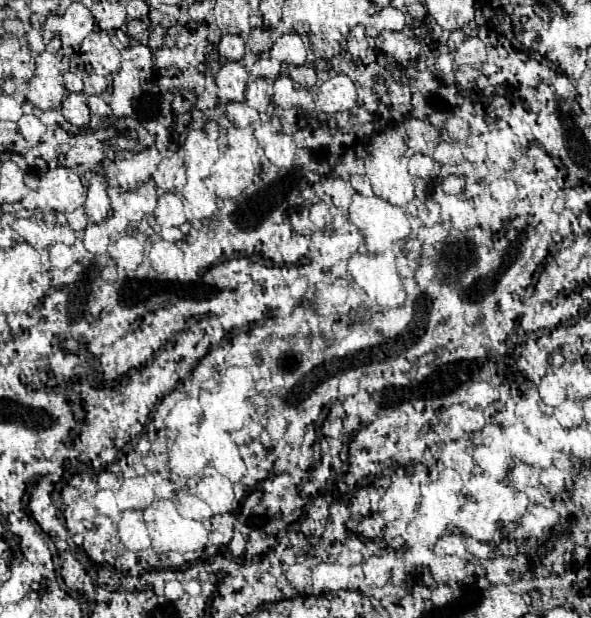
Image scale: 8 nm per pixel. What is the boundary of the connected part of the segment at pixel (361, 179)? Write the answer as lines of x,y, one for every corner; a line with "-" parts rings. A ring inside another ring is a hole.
352,176
350,183
355,190
355,194
361,194
361,196
376,196
373,193
371,183
365,176

